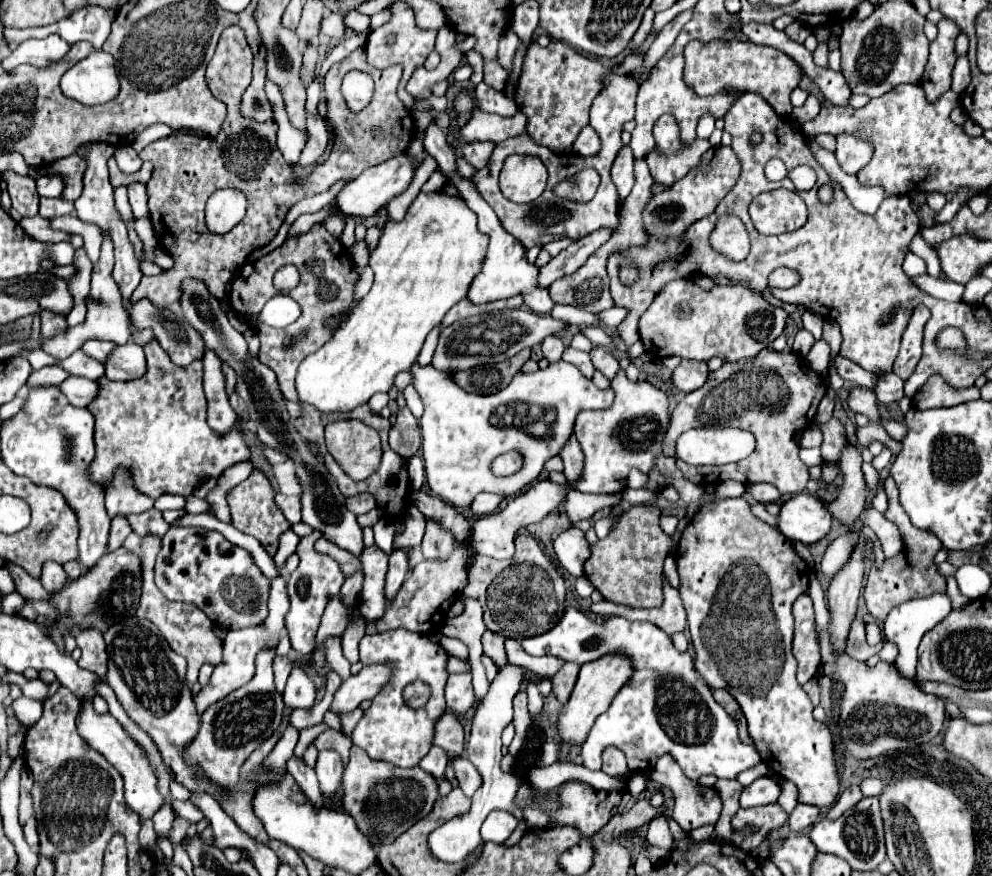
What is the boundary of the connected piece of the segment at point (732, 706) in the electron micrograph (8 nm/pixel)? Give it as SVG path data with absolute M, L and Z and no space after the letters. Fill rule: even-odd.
M715 689L715 691L713 691L713 697L715 697L715 701L717 701L717 703L721 703L721 705L729 711L729 715L737 721L741 741L743 741L743 743L753 743L753 739L749 737L749 731L747 731L747 721L745 721L745 715L743 715L743 711L741 711L739 703L731 697L731 693L729 693L727 689Z

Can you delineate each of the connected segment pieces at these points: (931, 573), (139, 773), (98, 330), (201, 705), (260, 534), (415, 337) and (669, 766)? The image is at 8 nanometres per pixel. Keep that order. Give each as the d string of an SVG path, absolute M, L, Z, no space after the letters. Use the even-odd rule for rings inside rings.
M891 477L885 481L885 493L889 497L889 511L885 513L885 517L899 527L899 533L903 535L903 541L905 541L905 551L901 551L893 559L885 559L883 569L871 567L871 571L869 571L863 597L865 597L869 613L879 621L885 621L887 615L891 613L891 609L897 607L899 603L919 599L919 597L927 597L927 595L933 595L933 593L945 593L945 589L947 589L945 579L937 573L937 565L933 563L935 553L941 549L941 541L937 537L933 537L929 531L915 529L911 525L907 513L903 511L901 503L899 503L897 487L895 487Z
M83 699L81 717L77 719L77 729L79 729L79 735L121 773L121 777L125 781L125 801L127 801L127 805L135 813L139 813L143 819L151 819L153 813L163 805L163 797L157 791L157 777L155 777L153 769L149 767L143 749L123 731L123 727L117 723L115 717L111 717L109 713L97 715L93 711L89 699Z
M105 235L103 245L101 245L101 257L93 267L93 279L91 279L91 289L89 295L93 301L87 304L86 319L83 324L69 327L67 335L67 357L81 347L85 339L107 339L113 341L115 345L125 345L131 337L131 325L127 323L127 311L123 309L123 299L117 289L117 283L111 277L113 269L113 243Z
M273 577L271 579L271 591L269 591L269 617L265 619L265 623L261 627L249 627L249 629L237 629L237 631L227 631L225 639L223 639L223 663L215 667L211 681L195 695L195 705L199 715L211 707L211 703L217 703L219 699L225 699L231 691L243 687L245 683L251 681L253 673L255 673L255 655L257 651L261 651L263 647L275 647L279 643L279 633L283 629L283 619L289 611L289 597L287 597L287 579L285 577Z
M253 469L253 473L243 483L239 483L227 493L227 503L229 503L233 527L237 527L241 533L257 537L257 541L263 543L263 549L269 553L269 557L275 557L279 537L283 535L283 531L287 531L287 527L291 527L291 523L285 519L283 511L277 507L275 489L267 479L267 475L261 469Z
M439 189L439 191L431 191L431 193L419 193L415 197L415 201L409 205L407 209L407 215L401 219L401 221L393 221L389 219L383 227L383 235L379 239L379 245L377 249L369 255L369 267L373 269L375 273L375 281L373 281L373 287L371 291L359 301L359 307L355 307L355 311L351 311L351 315L347 317L345 325L341 325L341 329L335 333L335 337L325 343L319 351L307 355L301 365L299 365L299 371L297 371L297 379L295 379L295 387L297 387L297 393L299 393L299 399L305 401L305 403L311 403L315 405L319 411L323 413L329 413L329 411L351 411L355 407L359 407L361 403L369 401L371 395L375 395L377 391L389 391L393 387L393 379L399 371L407 371L411 367L411 363L415 363L421 347L423 347L423 341L427 337L427 333L445 317L445 313L455 305L459 303L465 295L467 295L467 287L471 287L471 279L475 279L475 275L479 273L479 267L483 263L483 259L479 259L479 233L461 233L461 219L469 219L467 217L467 211L457 211L459 205L467 205L463 203L463 199L459 197L453 197L453 195L447 195L447 191Z
M663 755L655 769L651 771L651 779L657 781L661 787L667 787L673 797L675 797L675 807L673 807L673 819L679 823L679 827L683 831L693 831L705 823L715 823L719 813L721 813L721 799L719 799L719 793L713 789L713 787L701 787L699 783L687 779L683 775L683 771L679 769L679 765L669 757L669 755Z

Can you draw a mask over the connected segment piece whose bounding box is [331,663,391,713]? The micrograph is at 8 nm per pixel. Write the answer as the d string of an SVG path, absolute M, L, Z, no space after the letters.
M379 663L363 667L359 675L351 675L347 681L341 683L339 691L335 693L331 711L351 711L361 701L373 699L383 689L383 683L387 683L387 679L391 679L391 667L383 667Z

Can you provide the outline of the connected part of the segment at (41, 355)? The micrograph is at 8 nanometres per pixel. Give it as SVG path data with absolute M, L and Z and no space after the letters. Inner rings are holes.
M27 349L27 351L23 351L23 353L19 353L17 357L25 357L29 363L31 363L31 367L33 369L41 369L41 367L45 367L45 365L55 365L55 363L59 363L55 357L51 357L51 355L47 355L43 349Z

